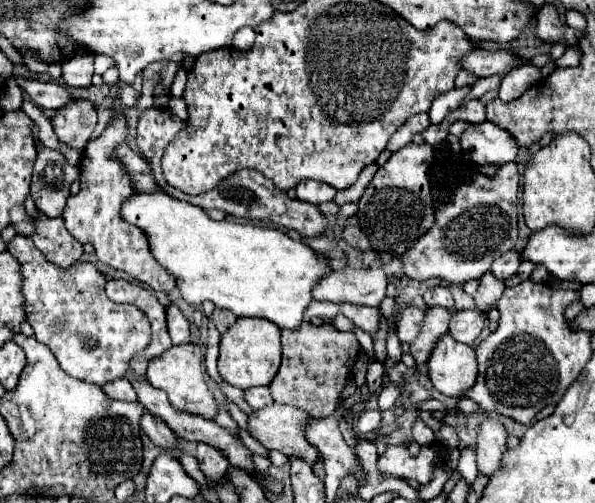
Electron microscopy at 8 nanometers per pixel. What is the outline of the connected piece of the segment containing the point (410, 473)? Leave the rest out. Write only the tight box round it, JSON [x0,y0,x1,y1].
[377,444,443,484]

